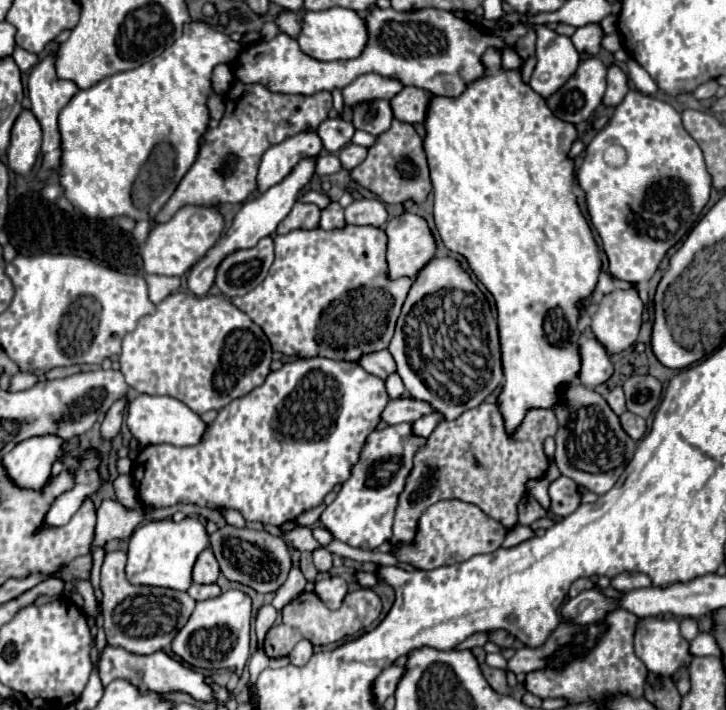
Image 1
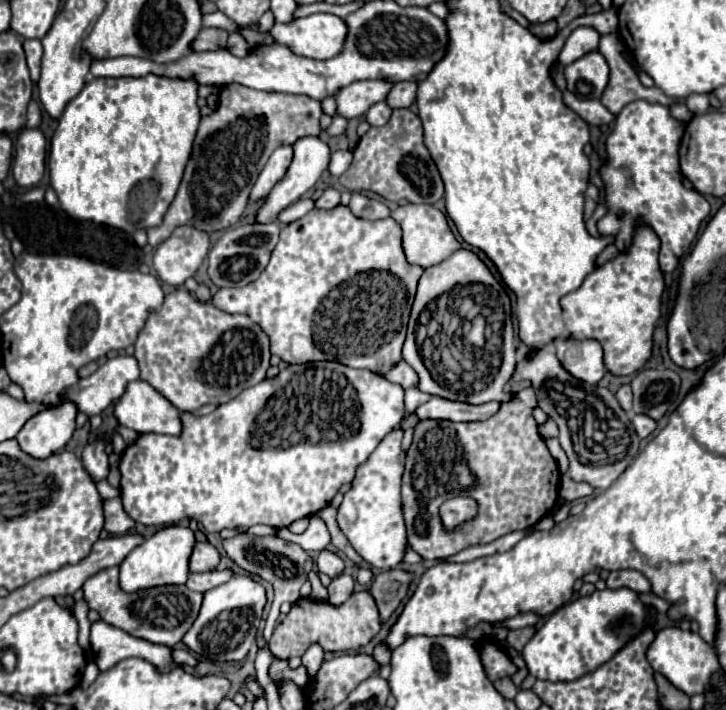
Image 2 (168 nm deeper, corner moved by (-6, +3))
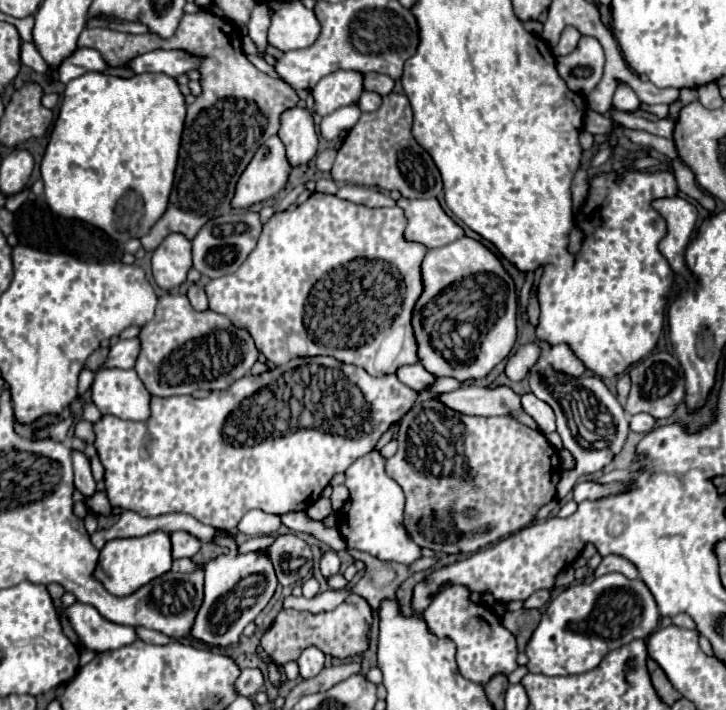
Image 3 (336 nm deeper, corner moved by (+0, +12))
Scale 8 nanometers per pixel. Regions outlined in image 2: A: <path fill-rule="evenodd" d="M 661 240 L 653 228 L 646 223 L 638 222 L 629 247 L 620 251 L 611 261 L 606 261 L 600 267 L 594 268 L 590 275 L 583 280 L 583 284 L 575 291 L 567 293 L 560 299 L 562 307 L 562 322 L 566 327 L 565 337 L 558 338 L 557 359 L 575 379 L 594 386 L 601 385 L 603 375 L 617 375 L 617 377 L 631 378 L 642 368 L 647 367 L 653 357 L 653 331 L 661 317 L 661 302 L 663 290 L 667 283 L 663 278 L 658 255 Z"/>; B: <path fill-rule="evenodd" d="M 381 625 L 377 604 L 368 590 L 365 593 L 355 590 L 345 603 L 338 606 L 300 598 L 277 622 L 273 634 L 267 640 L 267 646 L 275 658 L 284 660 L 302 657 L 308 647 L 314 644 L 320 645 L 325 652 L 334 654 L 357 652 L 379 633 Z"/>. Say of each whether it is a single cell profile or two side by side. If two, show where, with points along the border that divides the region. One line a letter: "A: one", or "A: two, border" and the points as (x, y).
A: two, border (566, 336), (579, 340), (586, 338), (596, 340), (602, 349), (602, 363), (607, 374)
B: one

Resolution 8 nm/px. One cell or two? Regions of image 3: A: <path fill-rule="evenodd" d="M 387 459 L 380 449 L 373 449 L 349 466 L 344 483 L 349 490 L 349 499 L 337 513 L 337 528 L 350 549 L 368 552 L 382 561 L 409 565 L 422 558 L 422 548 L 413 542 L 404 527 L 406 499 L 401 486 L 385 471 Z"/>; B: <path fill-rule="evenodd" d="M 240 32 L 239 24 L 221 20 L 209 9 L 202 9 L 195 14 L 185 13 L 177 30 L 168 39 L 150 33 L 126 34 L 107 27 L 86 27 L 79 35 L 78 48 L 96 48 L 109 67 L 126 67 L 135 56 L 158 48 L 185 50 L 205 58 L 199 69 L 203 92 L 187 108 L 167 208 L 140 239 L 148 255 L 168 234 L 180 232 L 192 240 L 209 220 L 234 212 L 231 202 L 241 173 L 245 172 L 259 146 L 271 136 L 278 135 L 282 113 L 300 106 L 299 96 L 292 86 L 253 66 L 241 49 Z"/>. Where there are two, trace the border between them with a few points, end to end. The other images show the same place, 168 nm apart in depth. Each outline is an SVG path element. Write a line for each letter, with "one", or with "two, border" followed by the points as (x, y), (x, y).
A: one
B: one

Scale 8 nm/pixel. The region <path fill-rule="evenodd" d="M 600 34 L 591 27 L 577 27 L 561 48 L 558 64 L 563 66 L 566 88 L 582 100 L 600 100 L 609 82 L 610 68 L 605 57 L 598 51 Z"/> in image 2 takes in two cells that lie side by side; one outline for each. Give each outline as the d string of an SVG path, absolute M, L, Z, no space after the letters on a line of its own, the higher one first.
M577 27L566 39L566 44L561 48L558 64L567 67L583 55L598 50L600 34L591 27Z
M598 50L583 55L563 70L566 88L582 100L600 100L609 82L610 68Z

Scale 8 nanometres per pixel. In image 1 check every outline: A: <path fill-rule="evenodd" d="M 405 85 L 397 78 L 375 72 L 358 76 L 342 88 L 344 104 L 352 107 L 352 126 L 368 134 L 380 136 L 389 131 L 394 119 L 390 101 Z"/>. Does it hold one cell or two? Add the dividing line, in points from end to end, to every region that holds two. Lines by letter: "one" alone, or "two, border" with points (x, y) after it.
A: two, border (389, 101), (385, 98), (366, 99), (358, 101), (351, 106)

